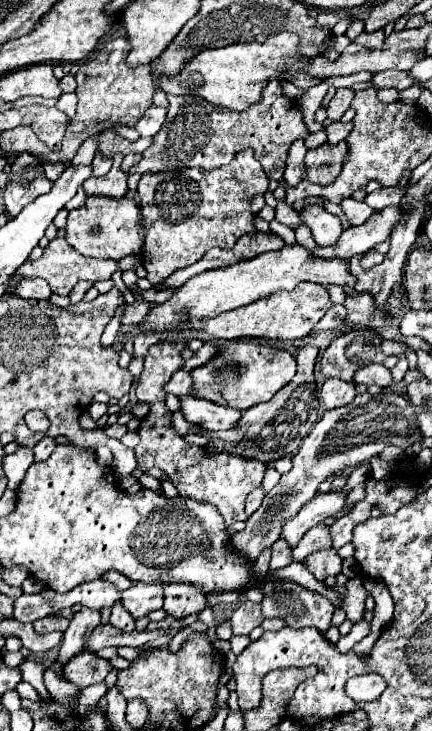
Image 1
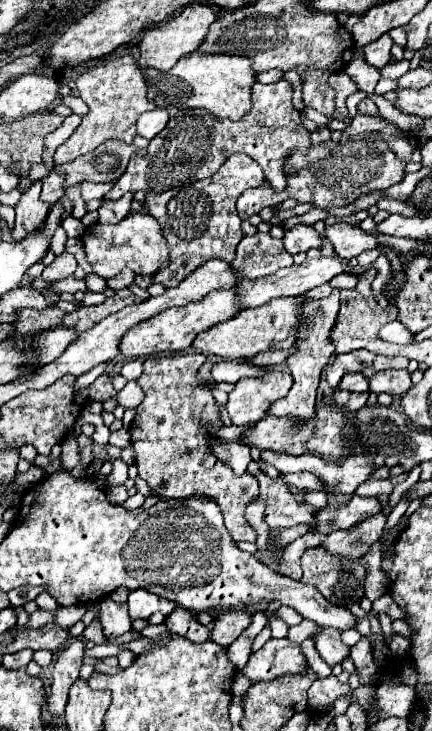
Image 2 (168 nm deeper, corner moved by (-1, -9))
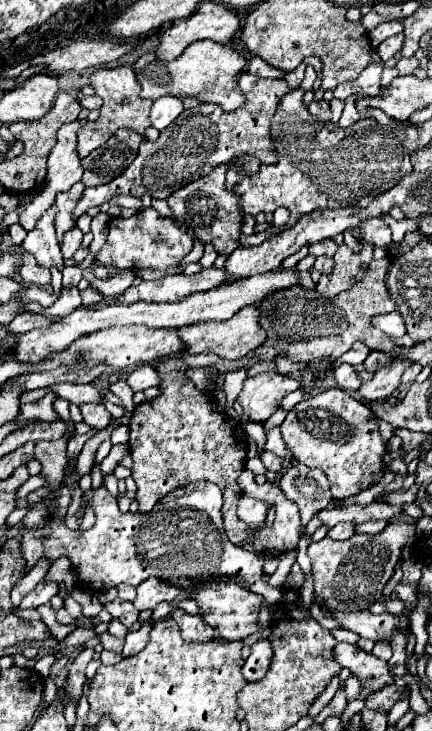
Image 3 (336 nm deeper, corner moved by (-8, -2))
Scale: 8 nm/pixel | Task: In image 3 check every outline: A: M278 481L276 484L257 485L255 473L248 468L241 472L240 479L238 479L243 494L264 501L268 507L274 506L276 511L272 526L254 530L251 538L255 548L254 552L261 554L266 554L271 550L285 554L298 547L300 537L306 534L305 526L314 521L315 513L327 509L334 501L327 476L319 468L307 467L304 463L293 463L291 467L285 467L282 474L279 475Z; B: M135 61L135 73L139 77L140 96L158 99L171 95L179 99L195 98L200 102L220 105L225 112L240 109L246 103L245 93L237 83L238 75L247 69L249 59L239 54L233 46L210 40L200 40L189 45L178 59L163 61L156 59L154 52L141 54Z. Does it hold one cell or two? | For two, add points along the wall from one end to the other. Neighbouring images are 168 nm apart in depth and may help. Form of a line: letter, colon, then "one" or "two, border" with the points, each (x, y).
A: two, border (278, 482), (279, 488), (298, 509), (301, 523), (300, 536)
B: one

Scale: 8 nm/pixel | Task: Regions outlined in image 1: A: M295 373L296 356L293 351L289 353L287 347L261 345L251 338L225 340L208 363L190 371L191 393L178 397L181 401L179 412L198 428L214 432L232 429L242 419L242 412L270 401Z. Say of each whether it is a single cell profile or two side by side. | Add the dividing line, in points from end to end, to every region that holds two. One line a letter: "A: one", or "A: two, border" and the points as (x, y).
A: two, border (190, 393), (196, 397), (212, 400), (218, 404), (242, 411)

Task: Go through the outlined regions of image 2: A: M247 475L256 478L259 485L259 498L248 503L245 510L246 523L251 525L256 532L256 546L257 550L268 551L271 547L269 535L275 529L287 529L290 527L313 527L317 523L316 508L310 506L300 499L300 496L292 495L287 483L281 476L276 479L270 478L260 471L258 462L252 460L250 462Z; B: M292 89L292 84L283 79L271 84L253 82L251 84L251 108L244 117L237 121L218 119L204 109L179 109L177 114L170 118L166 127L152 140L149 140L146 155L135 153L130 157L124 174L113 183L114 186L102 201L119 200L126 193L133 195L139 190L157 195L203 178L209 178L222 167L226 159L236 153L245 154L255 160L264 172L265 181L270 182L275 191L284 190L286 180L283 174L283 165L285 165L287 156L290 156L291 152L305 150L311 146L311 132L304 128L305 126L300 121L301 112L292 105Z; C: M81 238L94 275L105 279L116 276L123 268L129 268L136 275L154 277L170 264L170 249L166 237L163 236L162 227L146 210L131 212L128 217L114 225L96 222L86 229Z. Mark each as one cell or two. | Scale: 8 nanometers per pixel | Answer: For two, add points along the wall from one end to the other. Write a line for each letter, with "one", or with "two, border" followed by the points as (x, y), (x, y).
A: two, border (259, 497), (264, 501), (263, 518), (272, 531)
B: one
C: one

